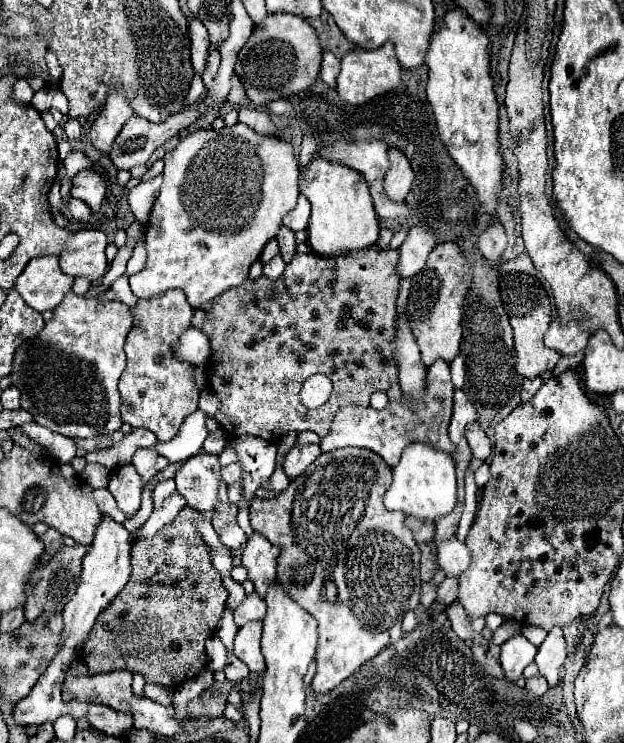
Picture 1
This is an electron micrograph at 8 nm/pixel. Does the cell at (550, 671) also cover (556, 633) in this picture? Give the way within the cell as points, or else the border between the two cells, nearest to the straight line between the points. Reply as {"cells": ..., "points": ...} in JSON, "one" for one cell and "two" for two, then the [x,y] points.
{"cells":"one","points":[[556,652]]}

